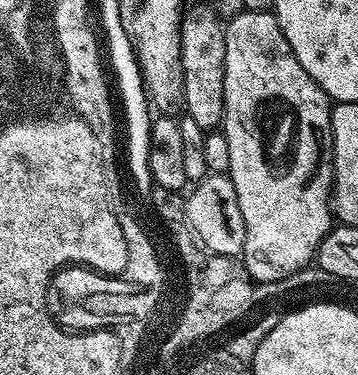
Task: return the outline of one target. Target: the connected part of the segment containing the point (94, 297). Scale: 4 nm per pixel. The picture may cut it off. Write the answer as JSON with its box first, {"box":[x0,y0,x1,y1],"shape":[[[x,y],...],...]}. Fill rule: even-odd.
{"box":[44,260,117,336],"shape":[[[60,260],[60,264],[48,268],[48,280],[44,280],[44,316],[60,336],[116,336],[117,324],[112,316],[98,316],[98,308],[104,308],[104,288],[94,288],[94,268],[76,260]]]}

